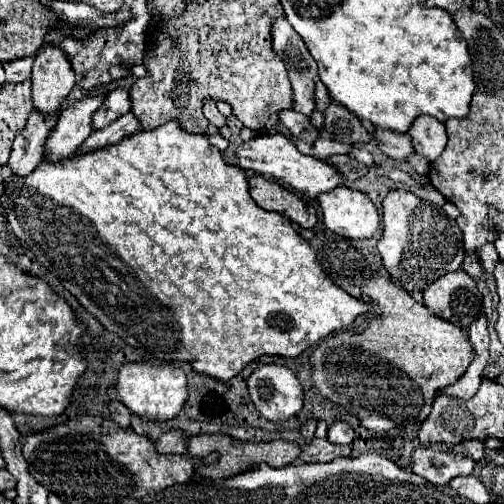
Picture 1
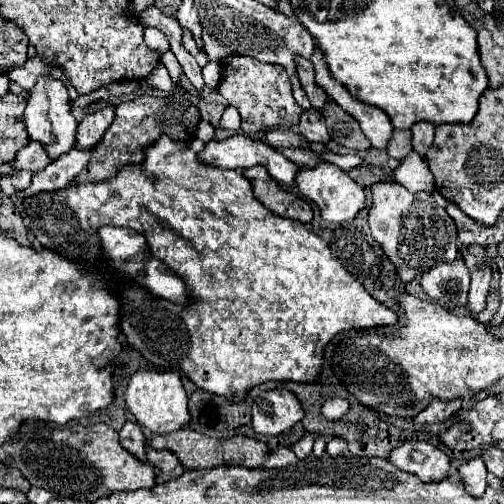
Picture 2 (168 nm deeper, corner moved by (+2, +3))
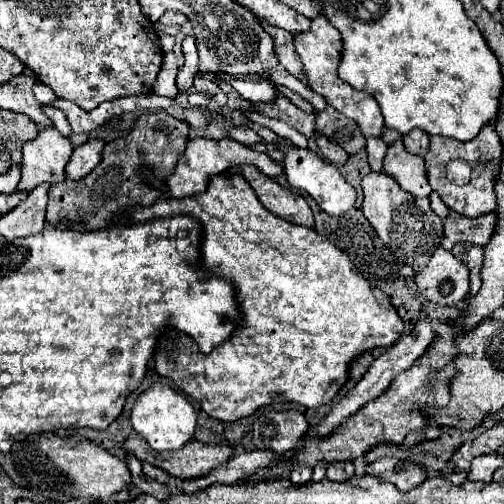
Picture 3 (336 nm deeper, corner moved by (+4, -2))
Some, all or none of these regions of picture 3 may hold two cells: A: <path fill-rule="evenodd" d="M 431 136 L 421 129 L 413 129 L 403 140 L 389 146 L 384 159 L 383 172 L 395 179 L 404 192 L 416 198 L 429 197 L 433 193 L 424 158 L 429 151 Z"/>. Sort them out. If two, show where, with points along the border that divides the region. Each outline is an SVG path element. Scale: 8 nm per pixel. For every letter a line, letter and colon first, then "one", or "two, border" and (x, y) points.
A: two, border (403, 140), (403, 146), (409, 152), (422, 157)

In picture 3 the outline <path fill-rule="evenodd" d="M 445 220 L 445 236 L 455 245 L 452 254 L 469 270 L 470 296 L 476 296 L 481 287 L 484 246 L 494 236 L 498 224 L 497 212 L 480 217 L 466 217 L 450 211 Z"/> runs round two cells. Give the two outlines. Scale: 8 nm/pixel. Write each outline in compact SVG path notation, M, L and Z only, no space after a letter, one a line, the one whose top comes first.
M450 211L445 220L445 236L454 244L463 243L483 247L494 236L498 224L497 212L480 217L466 217Z
M457 243L452 249L452 254L462 261L469 270L470 296L476 296L481 287L481 271L484 263L484 249L476 245Z

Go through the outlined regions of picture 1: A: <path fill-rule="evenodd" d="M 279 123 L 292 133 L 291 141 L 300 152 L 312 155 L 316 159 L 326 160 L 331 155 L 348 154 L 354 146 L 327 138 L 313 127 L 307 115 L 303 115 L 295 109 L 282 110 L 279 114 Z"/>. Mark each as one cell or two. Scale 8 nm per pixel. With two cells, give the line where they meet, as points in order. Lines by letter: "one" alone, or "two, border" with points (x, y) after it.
A: two, border (320, 133), (311, 141), (293, 138)

